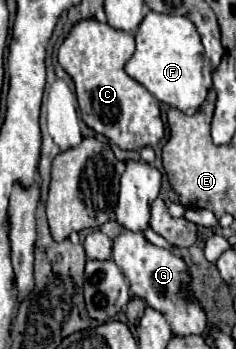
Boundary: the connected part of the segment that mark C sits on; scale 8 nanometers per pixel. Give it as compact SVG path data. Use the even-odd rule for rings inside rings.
M95 19L79 21L59 47L59 65L75 83L81 119L95 133L107 137L125 151L155 147L165 135L159 101L143 85L133 81L123 69L133 53L133 33L117 31Z

